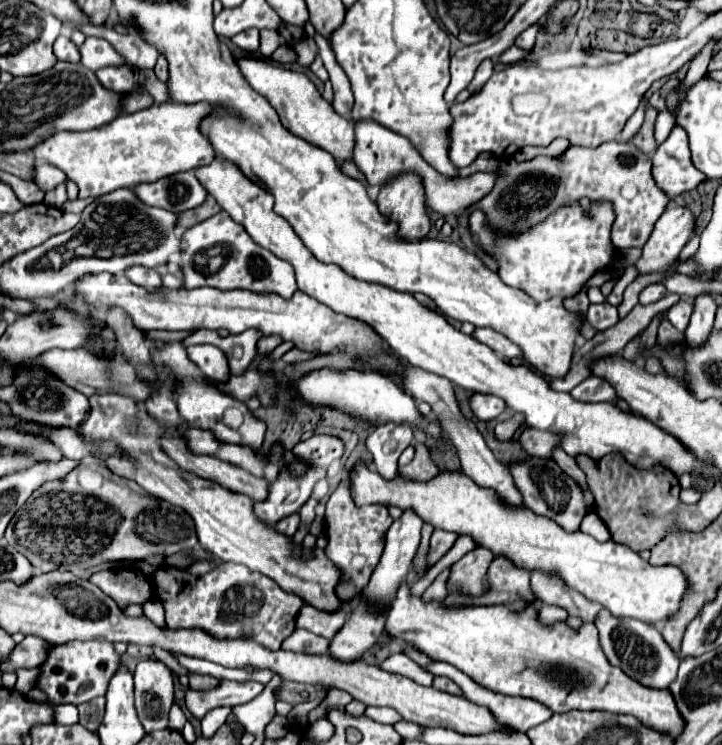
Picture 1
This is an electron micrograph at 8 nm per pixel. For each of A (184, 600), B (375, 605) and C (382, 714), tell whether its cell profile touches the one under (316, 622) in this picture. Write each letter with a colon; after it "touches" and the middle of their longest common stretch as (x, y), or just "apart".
A: touches (296, 615)
B: touches (343, 623)
C: apart

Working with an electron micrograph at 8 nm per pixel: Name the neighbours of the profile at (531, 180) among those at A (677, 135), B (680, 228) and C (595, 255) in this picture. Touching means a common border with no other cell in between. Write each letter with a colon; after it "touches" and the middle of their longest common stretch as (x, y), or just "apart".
A: touches (656, 182)
B: touches (655, 223)
C: touches (513, 233)

